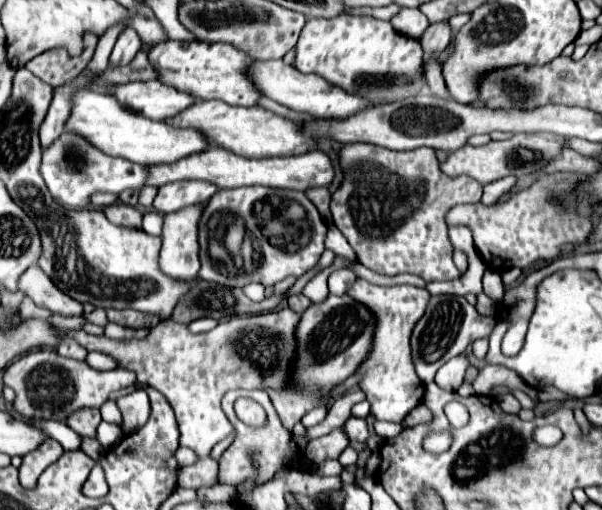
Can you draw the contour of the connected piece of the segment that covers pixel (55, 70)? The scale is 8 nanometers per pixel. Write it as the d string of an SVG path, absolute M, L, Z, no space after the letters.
M85 33L83 43L85 49L79 57L69 57L65 47L57 47L33 57L31 63L27 63L27 69L51 87L59 87L61 83L65 83L65 79L73 79L73 75L77 75L77 71L81 71L81 67L89 63L89 55L93 55L93 47L97 45L97 35Z

